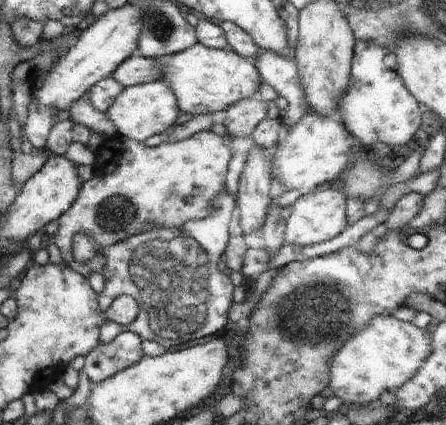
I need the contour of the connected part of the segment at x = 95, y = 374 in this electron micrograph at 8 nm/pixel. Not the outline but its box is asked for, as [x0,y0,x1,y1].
[83,332,144,383]

